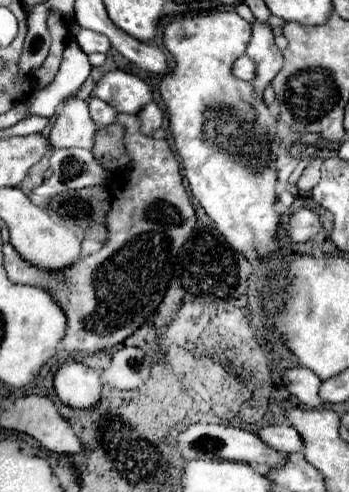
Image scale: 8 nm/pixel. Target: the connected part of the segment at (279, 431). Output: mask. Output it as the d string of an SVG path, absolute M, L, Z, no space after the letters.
M281 424L281 426L265 426L259 428L255 432L265 444L273 446L277 452L301 452L303 450L303 442L301 436L297 434L297 430L293 430L293 426L289 424Z

